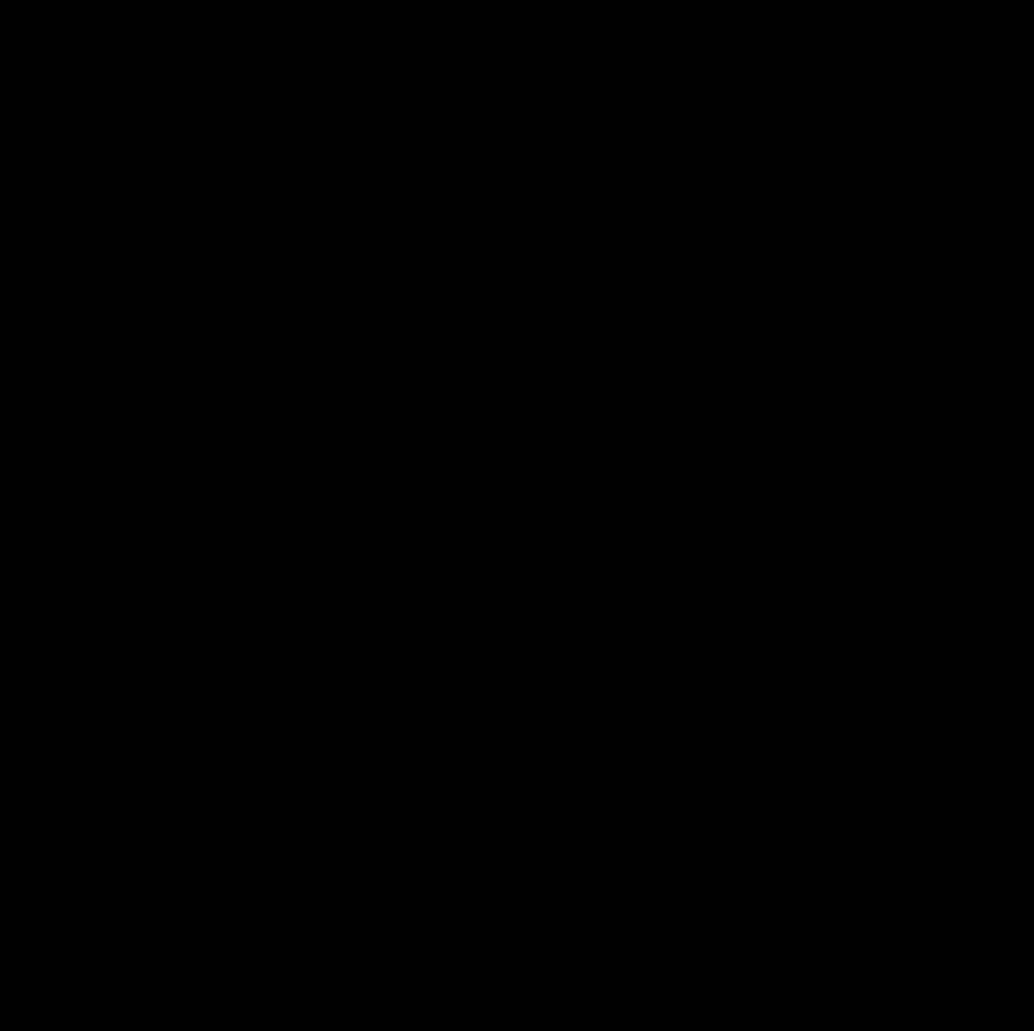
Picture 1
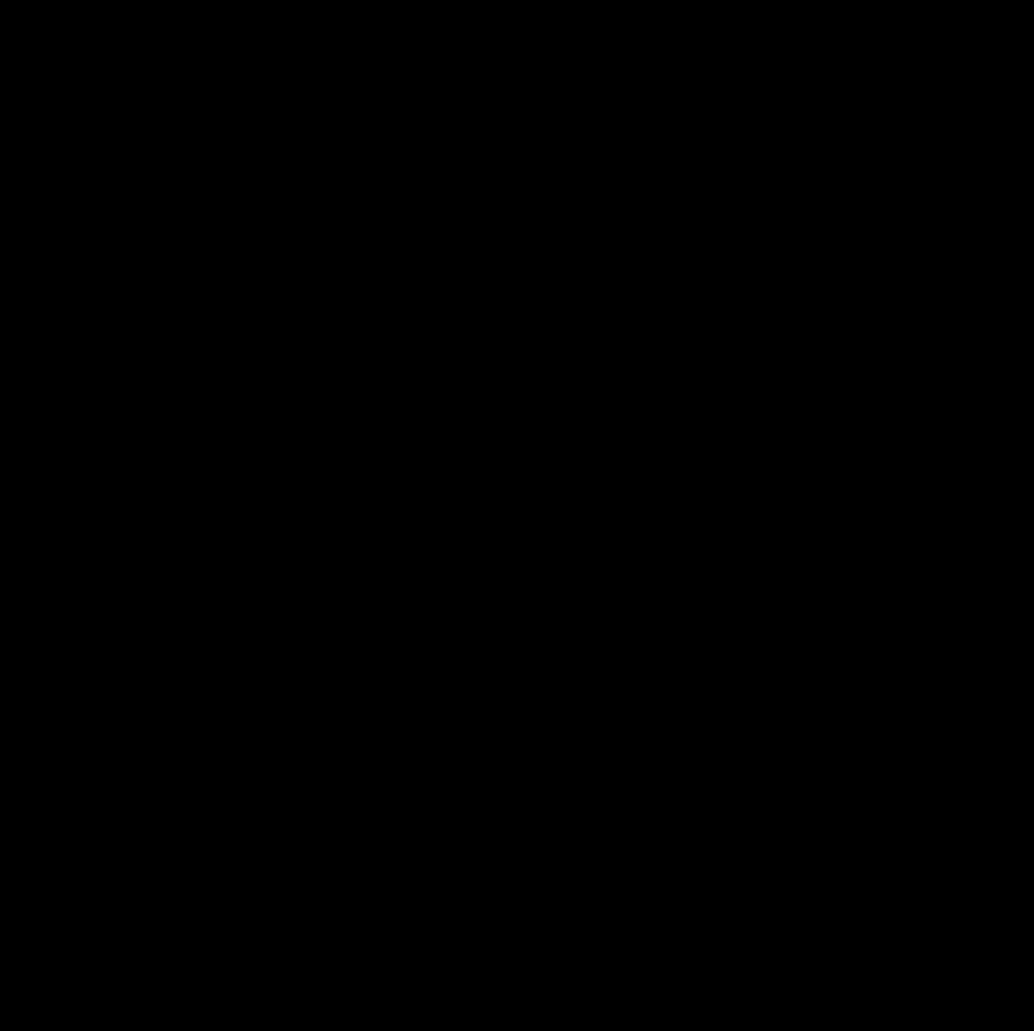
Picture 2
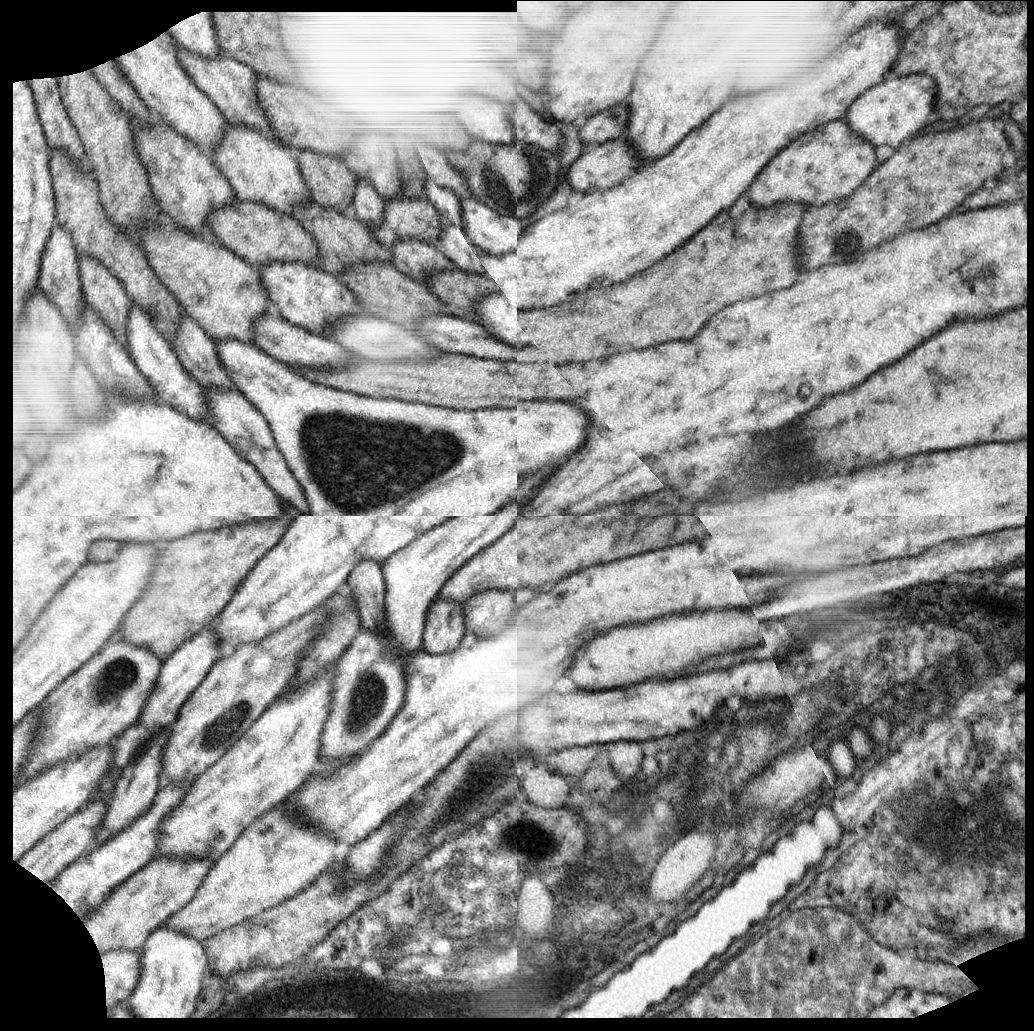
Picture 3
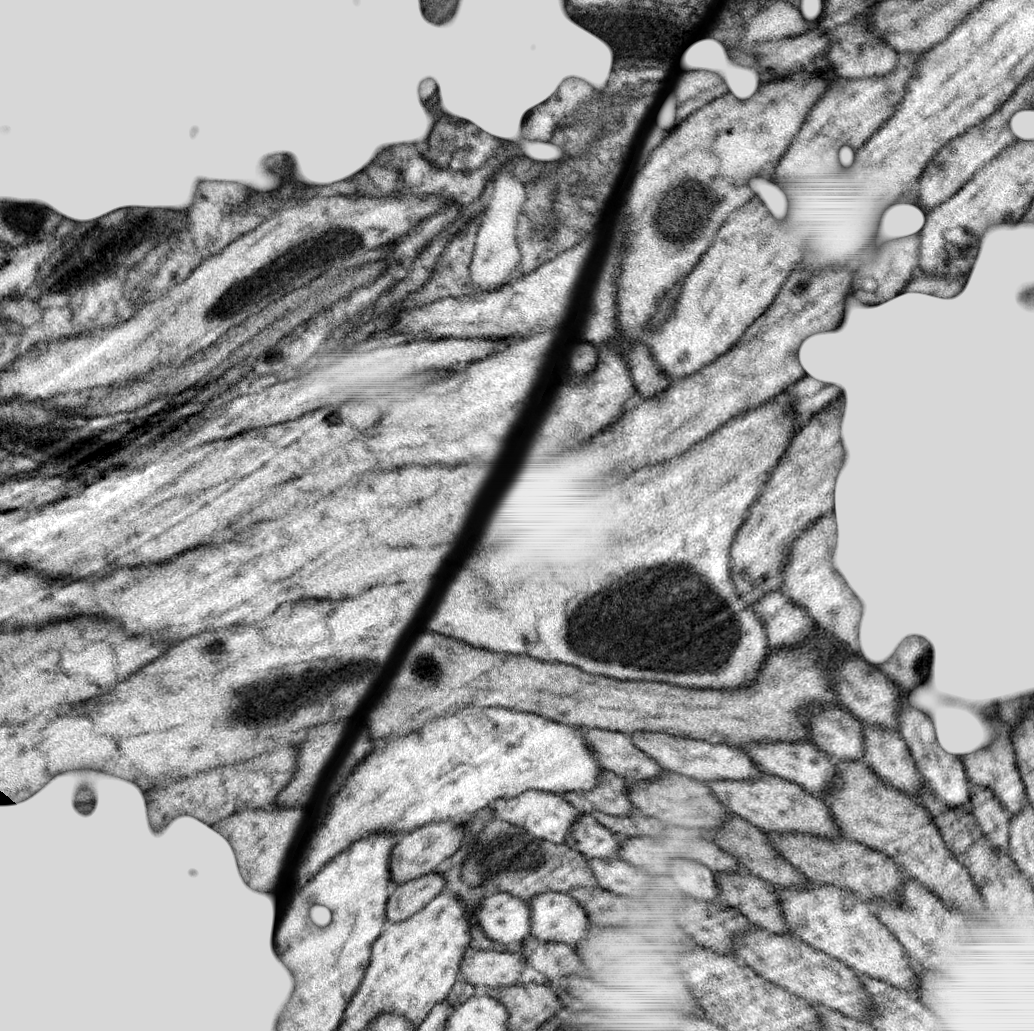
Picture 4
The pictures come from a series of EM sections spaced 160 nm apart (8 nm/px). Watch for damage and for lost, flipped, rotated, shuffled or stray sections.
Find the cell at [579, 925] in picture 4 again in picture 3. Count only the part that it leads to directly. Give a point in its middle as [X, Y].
[488, 120]

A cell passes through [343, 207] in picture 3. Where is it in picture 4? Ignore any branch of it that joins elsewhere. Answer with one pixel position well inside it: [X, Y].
[755, 898]

